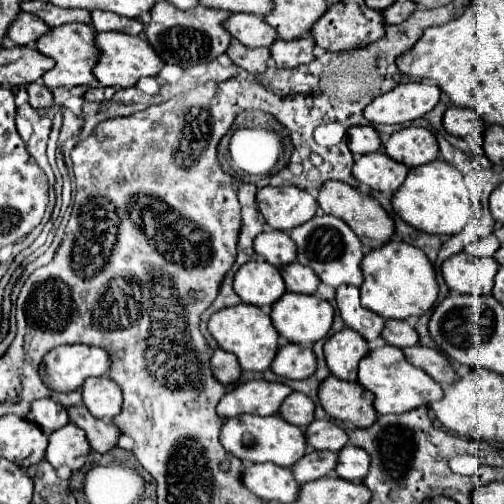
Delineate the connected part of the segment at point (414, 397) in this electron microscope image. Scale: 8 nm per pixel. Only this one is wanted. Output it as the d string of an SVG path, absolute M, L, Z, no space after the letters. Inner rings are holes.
M385 344L383 348L371 350L367 358L359 362L359 382L361 386L365 386L369 392L375 394L373 406L377 414L401 414L401 412L413 410L415 406L423 406L423 404L429 406L431 402L443 396L441 386L431 376L427 376L423 370L409 364L403 352L389 344Z

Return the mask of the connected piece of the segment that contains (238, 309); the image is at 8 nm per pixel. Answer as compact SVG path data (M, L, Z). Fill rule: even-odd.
M241 302L241 304L231 306L231 308L217 310L209 318L207 328L209 328L211 336L217 340L219 348L237 356L243 370L253 370L253 372L267 370L275 352L277 352L277 346L279 346L279 334L271 324L269 314L265 314L265 310L261 310L253 304Z

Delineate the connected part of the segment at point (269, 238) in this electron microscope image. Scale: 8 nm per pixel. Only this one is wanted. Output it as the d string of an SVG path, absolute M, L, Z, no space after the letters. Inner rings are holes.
M269 230L255 236L255 252L273 266L285 266L295 262L295 242L287 232Z

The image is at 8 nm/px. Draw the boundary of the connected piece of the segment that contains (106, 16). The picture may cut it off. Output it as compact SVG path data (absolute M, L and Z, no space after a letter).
M93 10L91 18L93 18L93 26L95 26L97 32L119 30L119 32L127 32L127 34L135 34L137 36L143 30L143 22L141 20L123 18L123 16L117 16L113 12L105 12L105 10Z

